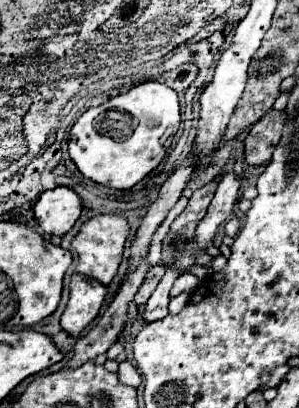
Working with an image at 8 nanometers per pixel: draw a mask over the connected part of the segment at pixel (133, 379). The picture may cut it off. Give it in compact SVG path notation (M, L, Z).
M121 362L121 364L119 364L119 372L117 372L117 376L119 376L119 380L125 382L127 386L135 386L135 388L143 382L139 370L137 370L131 362Z

